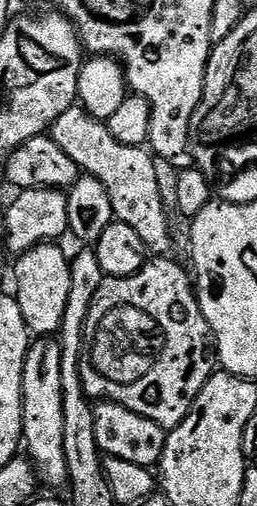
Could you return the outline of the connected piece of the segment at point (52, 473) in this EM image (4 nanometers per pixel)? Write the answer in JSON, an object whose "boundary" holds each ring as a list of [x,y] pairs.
{"boundary":[[[39,337],[32,342],[23,370],[23,443],[40,480],[51,487],[67,483],[65,461],[65,409],[61,393],[61,345],[58,338]]]}

